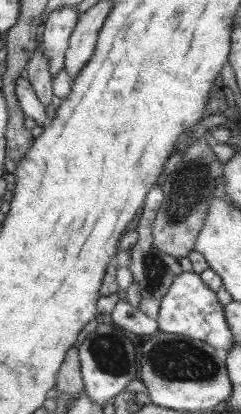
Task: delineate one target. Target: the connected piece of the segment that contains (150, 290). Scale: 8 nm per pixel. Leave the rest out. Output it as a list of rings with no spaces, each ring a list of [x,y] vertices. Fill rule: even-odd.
[[[156,184],[146,196],[141,212],[142,216],[136,228],[139,233],[139,238],[130,250],[131,263],[128,266],[128,269],[132,272],[133,280],[137,282],[141,298],[153,298],[157,301],[160,301],[167,294],[175,277],[183,272],[179,264],[179,258],[173,258],[153,246],[152,224],[163,199],[164,194],[161,186],[160,184]]]

